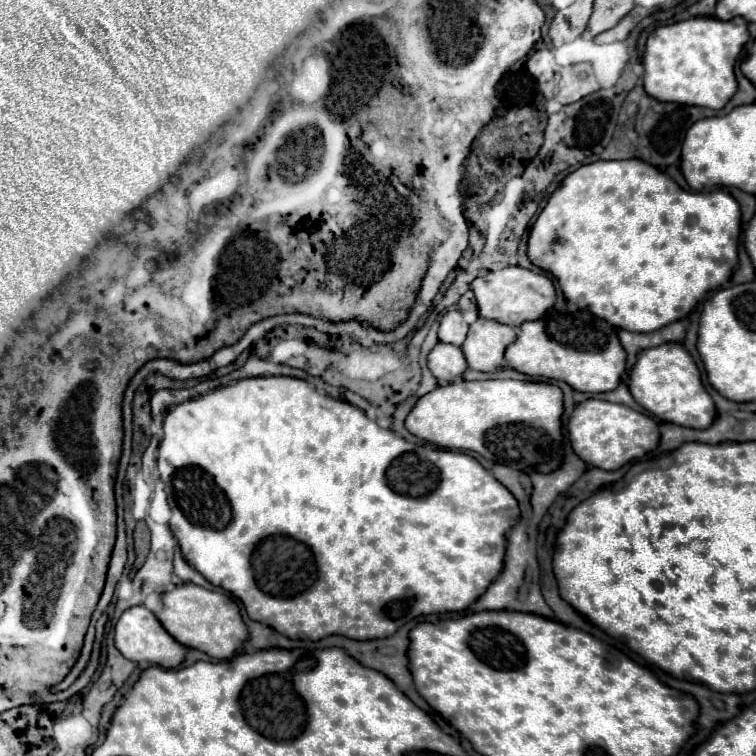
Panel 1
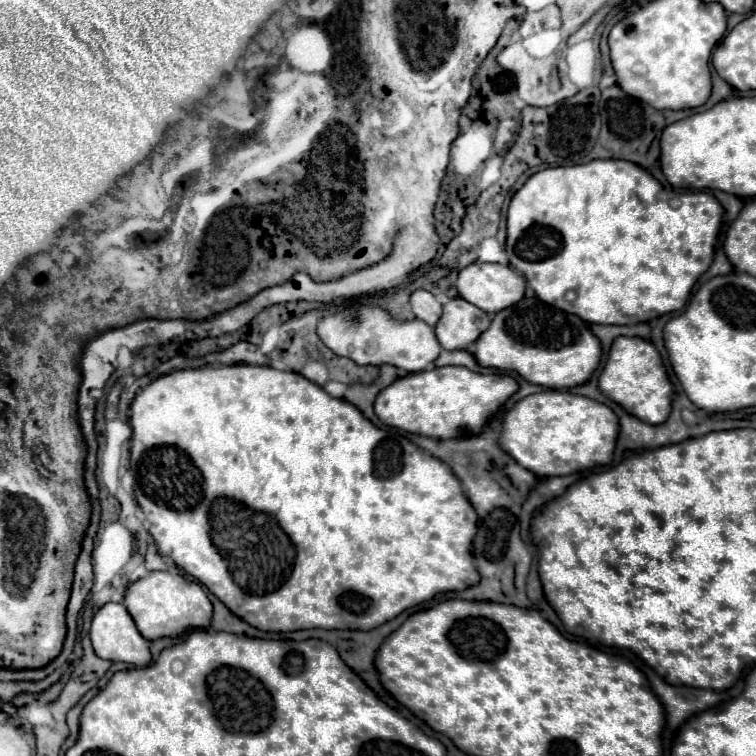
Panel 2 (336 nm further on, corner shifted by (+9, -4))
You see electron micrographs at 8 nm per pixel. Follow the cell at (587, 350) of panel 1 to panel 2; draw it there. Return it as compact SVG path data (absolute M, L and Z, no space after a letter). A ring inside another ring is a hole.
M525 297L519 305L495 313L491 327L475 341L473 355L483 367L517 371L525 381L549 389L569 389L587 383L595 373L601 361L601 341L577 315L559 311L537 297Z

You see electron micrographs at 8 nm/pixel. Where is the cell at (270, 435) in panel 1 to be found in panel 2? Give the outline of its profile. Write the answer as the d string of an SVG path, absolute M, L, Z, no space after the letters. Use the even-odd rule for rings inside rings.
M223 365L175 371L149 383L131 403L131 467L137 477L137 501L149 521L159 553L171 557L179 569L203 583L231 613L261 631L291 633L301 629L359 629L371 631L405 609L431 601L439 593L463 591L479 583L471 545L477 533L477 515L451 467L413 445L395 429L375 427L345 399L335 399L299 373L277 371L265 365Z

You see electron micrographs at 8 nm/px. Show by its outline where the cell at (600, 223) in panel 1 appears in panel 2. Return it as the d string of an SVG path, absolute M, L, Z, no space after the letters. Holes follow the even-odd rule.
M595 159L585 165L573 165L573 167L551 167L545 171L539 171L527 179L527 183L513 195L509 213L507 213L507 255L509 263L527 279L527 283L535 289L537 297L545 303L551 303L553 307L559 307L561 311L571 311L573 315L579 315L587 323L599 323L599 325L633 325L643 323L649 319L655 319L659 315L679 311L699 279L703 275L711 261L713 261L713 245L717 241L717 233L723 219L723 207L721 203L705 191L673 191L663 189L661 183L645 169L631 161L617 161L617 159Z

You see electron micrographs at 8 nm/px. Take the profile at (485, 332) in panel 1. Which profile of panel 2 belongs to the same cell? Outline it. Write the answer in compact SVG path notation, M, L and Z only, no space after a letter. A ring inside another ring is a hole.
M461 297L451 299L443 307L443 315L435 327L437 339L447 351L467 351L489 327L491 317Z

